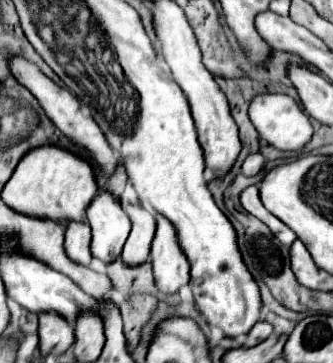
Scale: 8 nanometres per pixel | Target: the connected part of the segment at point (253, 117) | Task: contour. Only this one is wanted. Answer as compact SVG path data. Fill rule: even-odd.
M260 93L250 101L248 109L250 121L256 127L258 135L272 147L282 151L298 151L302 149L310 137L312 137L312 125L308 121L308 115L300 109L300 105L282 93Z

